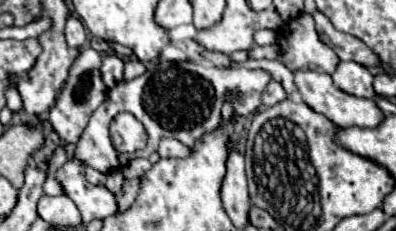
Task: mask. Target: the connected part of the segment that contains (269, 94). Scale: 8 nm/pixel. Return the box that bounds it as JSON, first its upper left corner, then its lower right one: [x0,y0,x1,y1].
[262,80,286,108]

